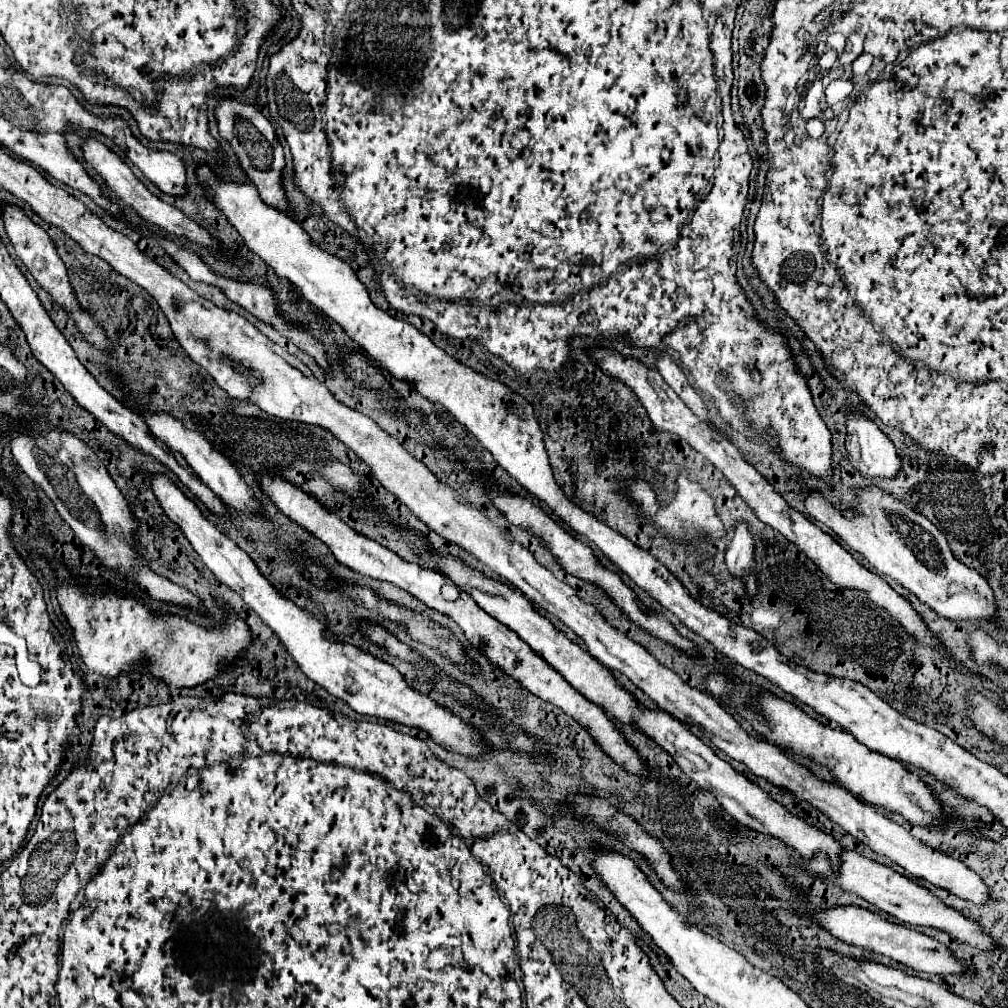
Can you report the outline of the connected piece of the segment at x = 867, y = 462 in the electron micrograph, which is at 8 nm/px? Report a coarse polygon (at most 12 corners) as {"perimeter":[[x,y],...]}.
{"perimeter":[[847,415],[845,447],[855,471],[895,479],[895,445],[863,415]]}

